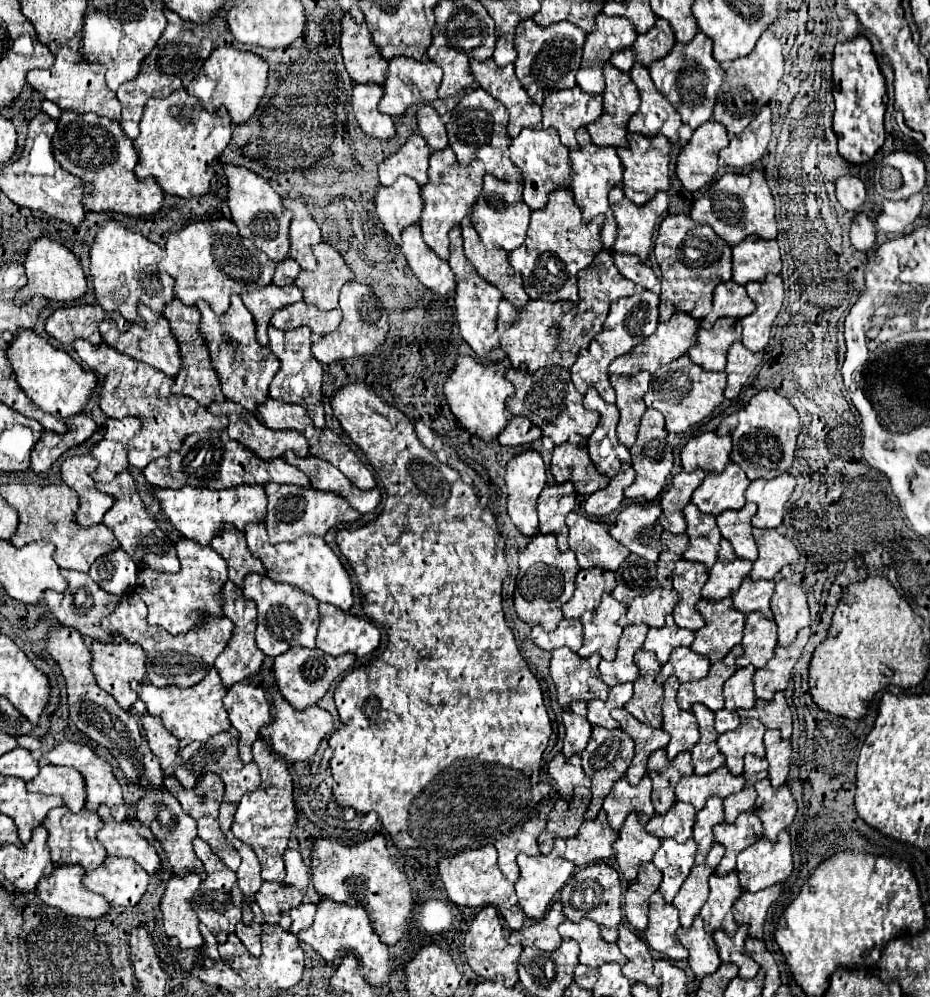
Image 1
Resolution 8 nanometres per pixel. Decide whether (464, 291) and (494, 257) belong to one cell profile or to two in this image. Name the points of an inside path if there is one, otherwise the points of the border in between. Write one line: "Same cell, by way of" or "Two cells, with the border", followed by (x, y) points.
Two cells, with the border (464, 250), (467, 260), (475, 267), (477, 274), (482, 279), (485, 279), (487, 280), (487, 282), (493, 284), (493, 286), (497, 287), (501, 292)

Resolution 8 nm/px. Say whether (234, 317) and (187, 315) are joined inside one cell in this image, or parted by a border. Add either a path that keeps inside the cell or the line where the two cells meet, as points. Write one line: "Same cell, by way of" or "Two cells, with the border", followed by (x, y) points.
Two cells, with the border (195, 305), (198, 313), (200, 313), (198, 331), (201, 333), (202, 339), (205, 339), (211, 366), (217, 373), (223, 396), (225, 397)

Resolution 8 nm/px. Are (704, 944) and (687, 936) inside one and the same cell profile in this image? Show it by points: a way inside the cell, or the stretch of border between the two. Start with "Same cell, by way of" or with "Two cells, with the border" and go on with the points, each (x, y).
Same cell, by way of (697, 937)

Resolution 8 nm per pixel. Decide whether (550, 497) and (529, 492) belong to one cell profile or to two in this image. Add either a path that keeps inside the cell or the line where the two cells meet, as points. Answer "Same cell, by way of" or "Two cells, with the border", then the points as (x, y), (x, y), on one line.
Two cells, with the border (539, 532), (537, 502), (539, 496), (541, 495), (541, 492), (546, 488), (547, 485)

